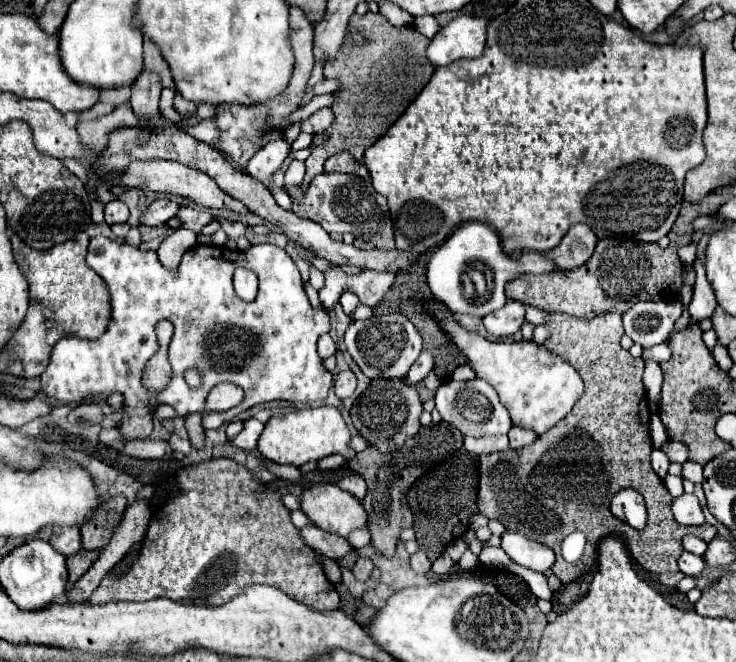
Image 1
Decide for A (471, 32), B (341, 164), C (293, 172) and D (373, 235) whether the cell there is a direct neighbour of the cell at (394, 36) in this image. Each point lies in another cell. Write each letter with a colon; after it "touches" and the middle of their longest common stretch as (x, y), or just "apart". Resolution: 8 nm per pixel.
A: touches (427, 55)
B: touches (338, 154)
C: touches (304, 172)
D: touches (310, 180)

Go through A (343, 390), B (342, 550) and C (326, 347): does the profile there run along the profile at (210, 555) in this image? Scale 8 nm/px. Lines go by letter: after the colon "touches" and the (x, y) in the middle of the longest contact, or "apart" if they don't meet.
A: apart
B: touches (309, 545)
C: apart

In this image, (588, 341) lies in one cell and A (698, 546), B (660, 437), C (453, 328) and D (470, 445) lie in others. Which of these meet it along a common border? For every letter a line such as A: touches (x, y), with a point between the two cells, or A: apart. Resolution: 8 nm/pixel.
A: touches (695, 536)
B: touches (649, 431)
C: touches (579, 376)
D: touches (493, 452)

